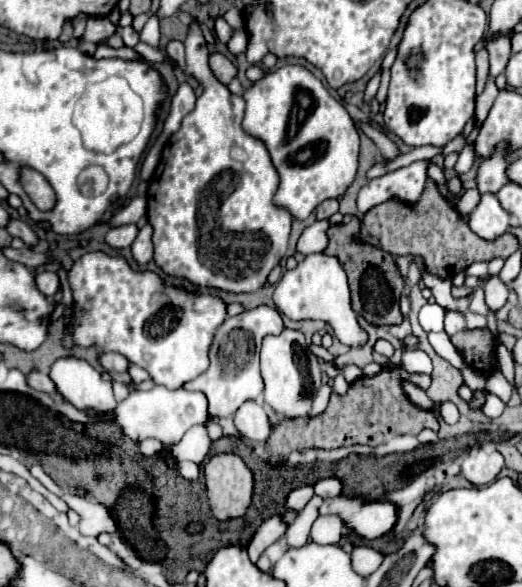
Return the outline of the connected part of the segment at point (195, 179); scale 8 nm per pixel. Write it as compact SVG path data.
M193 18L191 24L189 24L189 30L187 30L187 36L185 36L185 64L187 64L187 72L191 76L195 76L201 86L205 88L203 94L197 98L197 106L191 114L187 114L183 118L183 124L181 128L167 140L165 148L163 148L163 156L161 156L161 162L153 174L153 178L149 180L149 192L147 192L147 218L149 218L149 224L153 224L153 244L155 244L155 262L157 266L163 268L163 272L167 272L169 276L177 276L177 278L185 278L197 286L211 286L211 288L219 288L219 290L225 290L225 292L255 292L259 290L271 268L275 264L279 264L279 260L283 258L285 250L287 250L287 242L289 242L289 234L291 234L293 218L289 212L285 210L279 210L275 204L273 204L273 194L277 192L277 186L279 186L279 176L277 176L277 170L273 168L271 160L269 160L269 152L265 148L265 144L261 144L261 140L249 136L243 132L241 128L241 120L245 116L245 100L241 96L235 96L229 92L229 88L225 84L221 84L213 70L209 68L209 48L207 48L207 42L203 38L203 30L199 26L199 22Z

